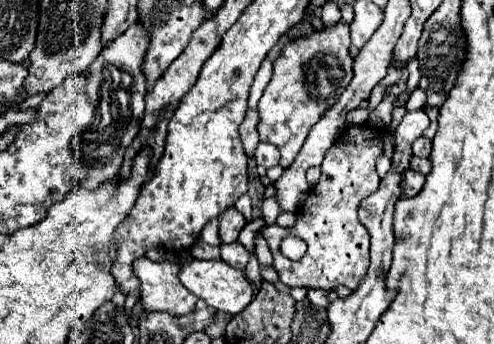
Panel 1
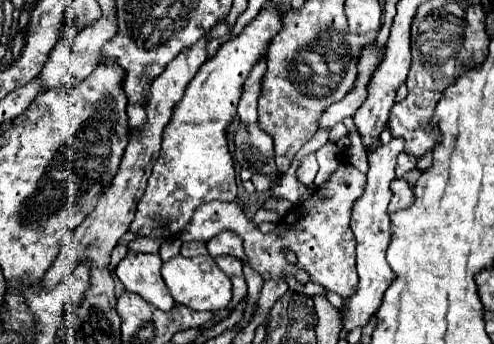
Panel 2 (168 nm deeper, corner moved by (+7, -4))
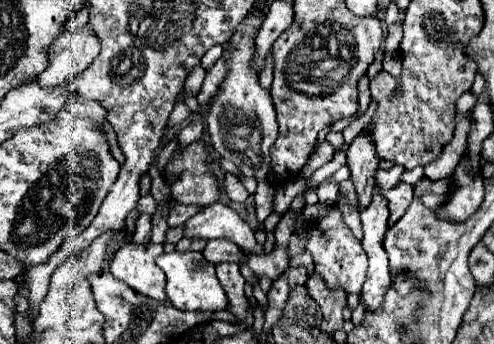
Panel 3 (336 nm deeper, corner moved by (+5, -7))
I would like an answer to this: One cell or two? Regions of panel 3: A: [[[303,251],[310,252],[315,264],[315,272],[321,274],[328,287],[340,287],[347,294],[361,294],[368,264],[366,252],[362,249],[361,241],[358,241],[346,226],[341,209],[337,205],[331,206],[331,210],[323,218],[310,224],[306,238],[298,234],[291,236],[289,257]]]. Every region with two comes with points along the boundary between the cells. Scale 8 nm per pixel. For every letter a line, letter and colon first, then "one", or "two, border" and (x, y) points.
A: one

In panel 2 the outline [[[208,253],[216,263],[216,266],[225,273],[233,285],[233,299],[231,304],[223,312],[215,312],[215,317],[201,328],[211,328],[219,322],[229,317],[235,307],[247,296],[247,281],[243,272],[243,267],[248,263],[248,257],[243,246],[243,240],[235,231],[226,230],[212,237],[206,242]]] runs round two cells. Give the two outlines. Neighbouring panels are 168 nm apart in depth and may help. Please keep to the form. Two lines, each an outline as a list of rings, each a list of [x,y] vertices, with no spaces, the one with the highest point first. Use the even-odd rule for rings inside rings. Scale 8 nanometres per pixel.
[[[226,230],[212,237],[211,241],[206,242],[206,248],[212,258],[219,256],[237,257],[243,263],[248,263],[248,257],[243,246],[243,240],[235,231]]]
[[[219,256],[214,258],[214,261],[216,266],[229,277],[229,280],[233,285],[233,299],[226,310],[223,310],[223,312],[215,312],[213,320],[202,325],[201,328],[211,328],[212,326],[215,326],[215,324],[223,321],[223,319],[226,319],[226,317],[229,317],[229,313],[231,313],[238,303],[247,296],[247,281],[243,272],[245,263],[237,257],[231,256]]]

